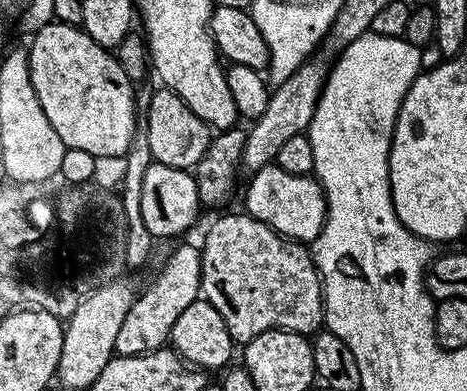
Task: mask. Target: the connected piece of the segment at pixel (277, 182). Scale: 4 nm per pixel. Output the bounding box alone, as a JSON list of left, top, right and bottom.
[244,163,325,242]

